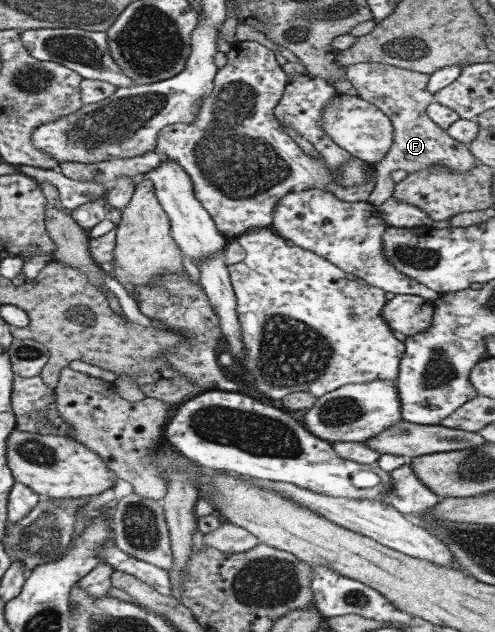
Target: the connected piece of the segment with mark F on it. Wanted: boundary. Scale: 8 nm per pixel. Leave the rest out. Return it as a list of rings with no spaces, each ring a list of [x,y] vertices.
[[[372,62],[350,64],[345,67],[345,71],[347,79],[358,90],[358,96],[377,106],[391,119],[393,125],[393,144],[389,152],[373,164],[377,172],[377,184],[367,200],[370,204],[379,206],[391,198],[394,191],[391,172],[394,170],[416,173],[428,169],[428,166],[439,165],[456,173],[466,173],[479,163],[471,154],[469,144],[451,138],[446,129],[435,124],[426,113],[427,105],[435,102],[434,93],[428,91],[431,75]]]

